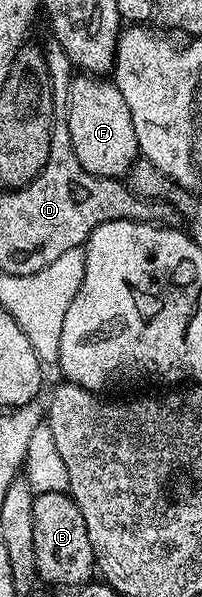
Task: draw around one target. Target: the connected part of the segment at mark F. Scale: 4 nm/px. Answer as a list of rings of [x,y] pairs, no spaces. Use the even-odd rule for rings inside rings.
[[[81,72],[68,85],[68,130],[74,147],[74,155],[78,155],[78,163],[86,171],[96,177],[123,178],[138,160],[138,139],[134,135],[134,119],[130,115],[130,107],[126,107],[126,99],[122,99],[122,91],[115,80],[105,79],[100,75]]]

